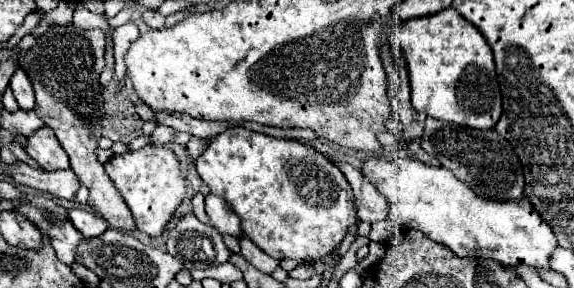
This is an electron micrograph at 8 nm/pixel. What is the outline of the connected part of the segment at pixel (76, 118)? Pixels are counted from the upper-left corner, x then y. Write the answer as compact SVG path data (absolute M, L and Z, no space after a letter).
M54 24L46 34L36 38L36 44L26 50L20 60L22 70L28 74L36 94L38 116L50 126L70 158L70 168L78 180L90 188L88 206L94 208L110 226L120 230L134 230L134 218L126 208L122 196L108 180L104 164L96 158L96 148L102 138L102 118L104 118L104 98L100 86L100 72L104 68L104 44L106 36L100 28L82 30L74 24Z

